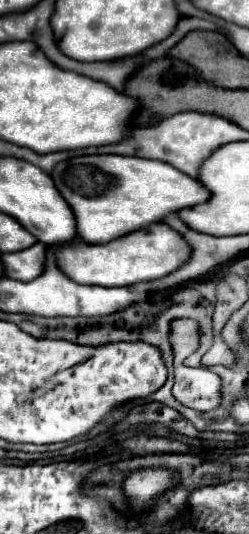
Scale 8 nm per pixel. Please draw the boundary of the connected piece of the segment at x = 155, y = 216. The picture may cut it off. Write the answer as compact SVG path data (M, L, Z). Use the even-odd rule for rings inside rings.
M75 156L59 162L49 176L77 218L77 236L89 244L105 244L209 198L199 180L165 162L135 156Z

